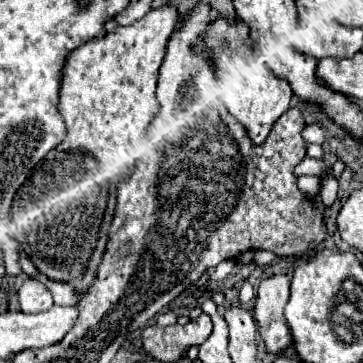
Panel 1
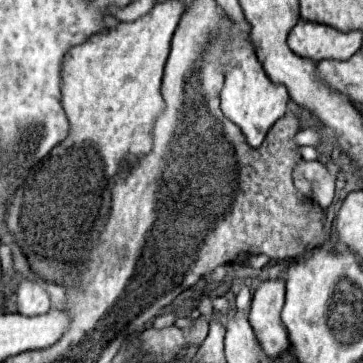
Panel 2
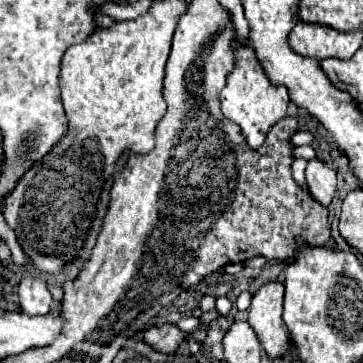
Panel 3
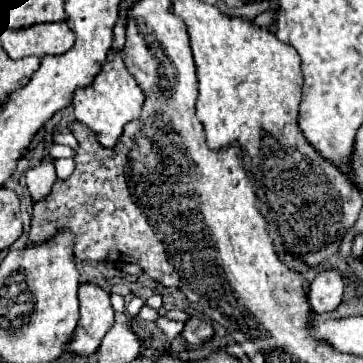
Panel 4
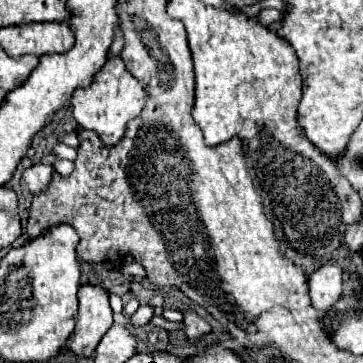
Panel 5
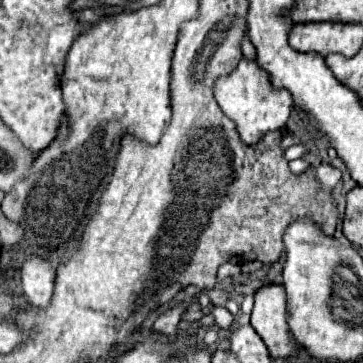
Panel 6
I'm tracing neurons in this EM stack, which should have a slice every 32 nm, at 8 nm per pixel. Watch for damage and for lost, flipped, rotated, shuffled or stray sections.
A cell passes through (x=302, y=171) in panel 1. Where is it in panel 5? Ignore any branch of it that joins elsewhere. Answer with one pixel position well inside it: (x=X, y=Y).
(x=37, y=177)

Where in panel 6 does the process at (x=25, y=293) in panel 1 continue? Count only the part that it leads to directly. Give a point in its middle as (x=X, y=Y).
(x=38, y=277)

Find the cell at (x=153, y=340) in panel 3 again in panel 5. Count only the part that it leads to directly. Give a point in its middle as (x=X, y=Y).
(x=195, y=327)

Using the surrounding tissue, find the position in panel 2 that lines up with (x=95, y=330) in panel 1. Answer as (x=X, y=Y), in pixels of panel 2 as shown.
(x=91, y=333)

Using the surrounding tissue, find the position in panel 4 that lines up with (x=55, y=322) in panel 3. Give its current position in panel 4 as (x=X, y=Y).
(x=307, y=322)

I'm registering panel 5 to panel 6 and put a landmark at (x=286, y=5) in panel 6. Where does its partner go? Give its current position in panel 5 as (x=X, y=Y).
(x=76, y=5)

